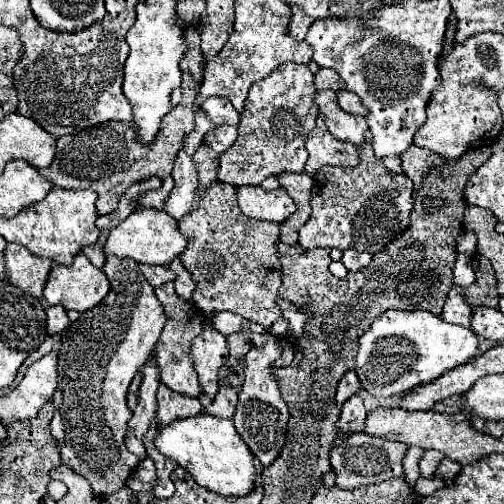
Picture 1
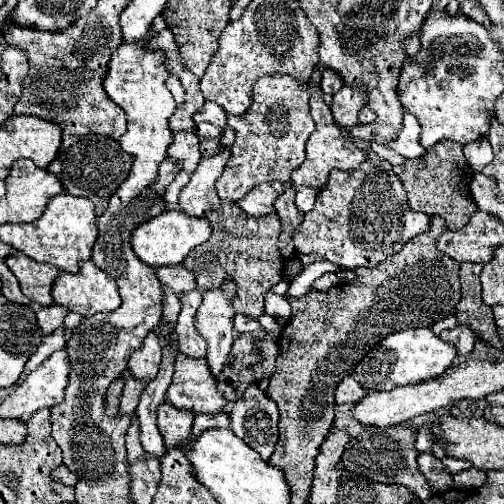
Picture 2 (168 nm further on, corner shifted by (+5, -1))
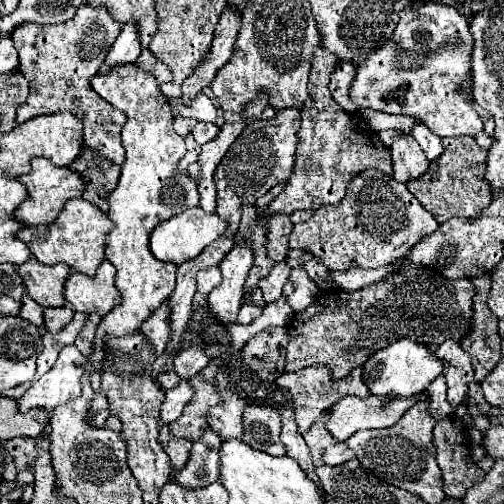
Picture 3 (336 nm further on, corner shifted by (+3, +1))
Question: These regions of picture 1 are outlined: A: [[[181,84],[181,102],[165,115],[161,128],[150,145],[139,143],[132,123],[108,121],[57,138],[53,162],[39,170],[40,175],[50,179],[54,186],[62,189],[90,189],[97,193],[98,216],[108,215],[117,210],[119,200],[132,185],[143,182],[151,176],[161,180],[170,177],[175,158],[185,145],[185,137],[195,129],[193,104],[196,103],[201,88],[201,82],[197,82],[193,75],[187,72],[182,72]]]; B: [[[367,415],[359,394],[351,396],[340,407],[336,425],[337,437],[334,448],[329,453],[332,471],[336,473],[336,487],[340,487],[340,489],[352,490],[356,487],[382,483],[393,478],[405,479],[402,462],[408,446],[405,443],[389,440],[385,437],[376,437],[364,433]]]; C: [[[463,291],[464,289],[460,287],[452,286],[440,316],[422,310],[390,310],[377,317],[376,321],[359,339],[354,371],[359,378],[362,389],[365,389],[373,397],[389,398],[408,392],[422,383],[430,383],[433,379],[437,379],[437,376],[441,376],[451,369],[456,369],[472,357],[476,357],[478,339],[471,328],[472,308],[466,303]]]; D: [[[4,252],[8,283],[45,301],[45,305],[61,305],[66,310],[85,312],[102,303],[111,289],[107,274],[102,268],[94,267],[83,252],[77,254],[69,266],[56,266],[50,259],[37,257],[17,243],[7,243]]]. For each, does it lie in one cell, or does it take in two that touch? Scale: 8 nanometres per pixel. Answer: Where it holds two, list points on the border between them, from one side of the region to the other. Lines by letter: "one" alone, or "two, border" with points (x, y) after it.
A: one
B: two, border (363, 432), (349, 434), (334, 447)
C: two, border (439, 316), (447, 322), (470, 328)
D: two, border (55, 265), (50, 270), (44, 284), (42, 291), (44, 300)

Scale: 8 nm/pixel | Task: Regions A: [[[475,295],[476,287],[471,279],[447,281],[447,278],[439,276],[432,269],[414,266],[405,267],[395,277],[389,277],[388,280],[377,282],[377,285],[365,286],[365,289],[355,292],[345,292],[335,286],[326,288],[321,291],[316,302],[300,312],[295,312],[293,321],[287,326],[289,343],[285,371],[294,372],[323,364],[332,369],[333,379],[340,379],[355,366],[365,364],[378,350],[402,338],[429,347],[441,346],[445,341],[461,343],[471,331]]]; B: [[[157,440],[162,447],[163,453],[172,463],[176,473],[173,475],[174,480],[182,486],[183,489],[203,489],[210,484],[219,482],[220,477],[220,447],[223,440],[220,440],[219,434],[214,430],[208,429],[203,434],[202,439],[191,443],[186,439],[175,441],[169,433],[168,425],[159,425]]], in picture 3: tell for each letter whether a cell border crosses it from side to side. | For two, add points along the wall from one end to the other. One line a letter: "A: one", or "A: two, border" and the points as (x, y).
A: one
B: two, border (193, 443), (187, 462), (176, 472)

